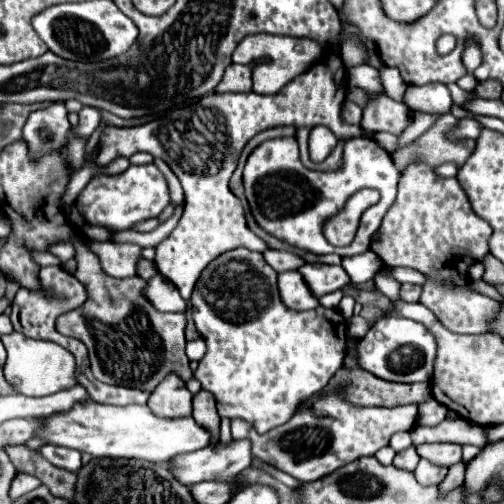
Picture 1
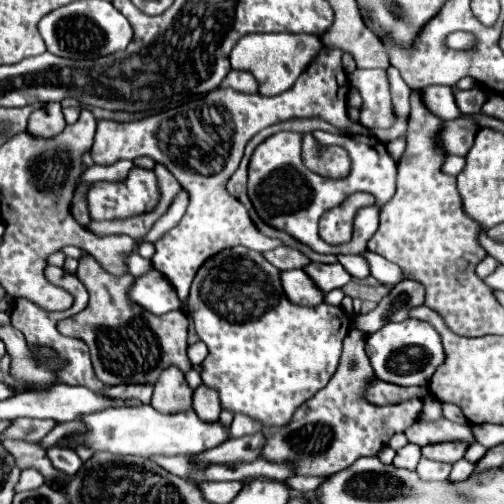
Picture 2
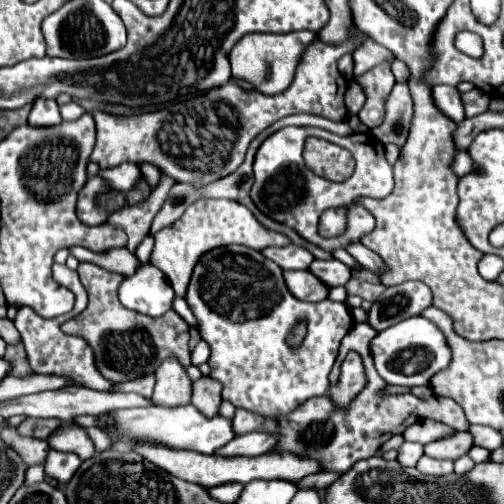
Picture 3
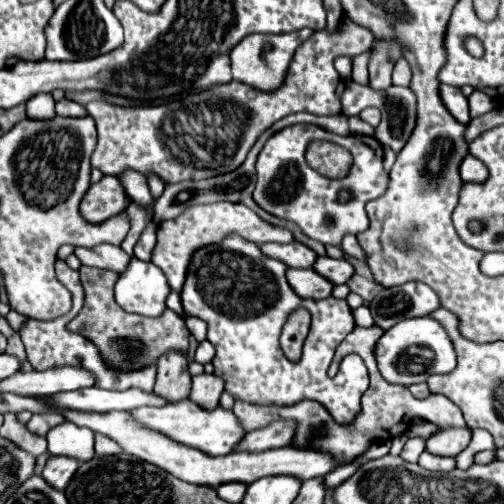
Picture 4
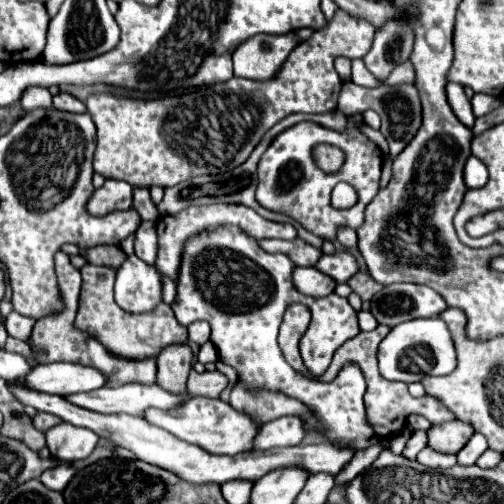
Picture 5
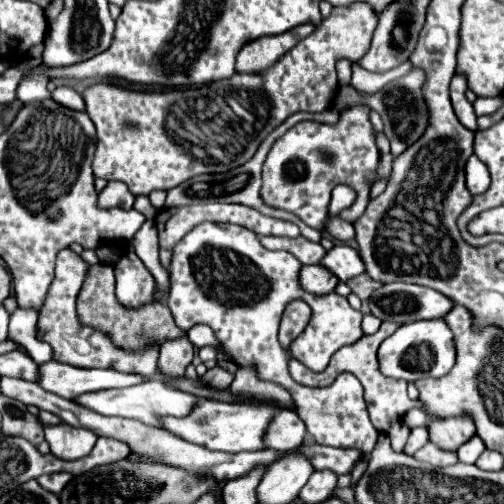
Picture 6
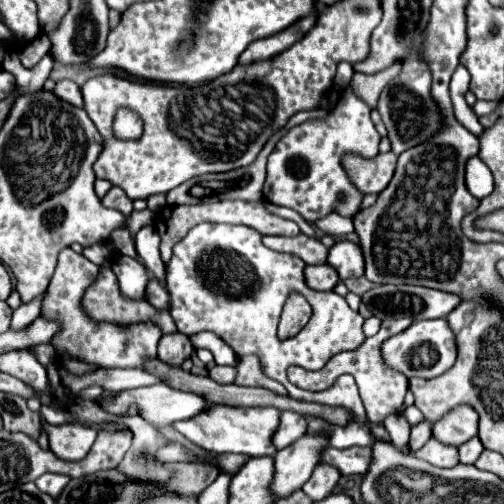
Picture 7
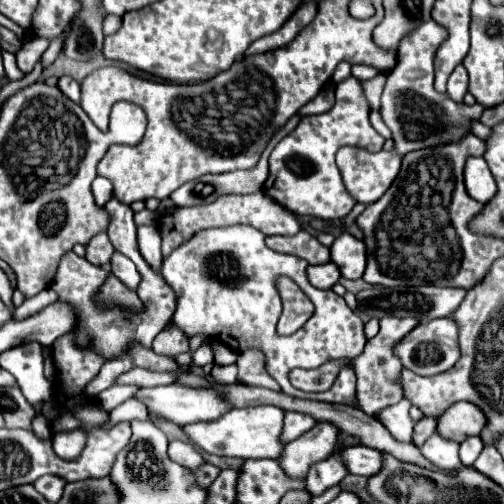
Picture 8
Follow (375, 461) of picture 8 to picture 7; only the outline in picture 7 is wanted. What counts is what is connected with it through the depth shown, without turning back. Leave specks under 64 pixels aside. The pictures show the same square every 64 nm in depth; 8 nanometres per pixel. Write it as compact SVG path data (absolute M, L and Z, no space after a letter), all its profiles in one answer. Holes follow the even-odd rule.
M332 446L324 448L320 454L320 464L332 464L338 468L344 476L354 476L354 474L366 474L368 466L372 460L372 450L370 448L346 448L346 450L336 450Z

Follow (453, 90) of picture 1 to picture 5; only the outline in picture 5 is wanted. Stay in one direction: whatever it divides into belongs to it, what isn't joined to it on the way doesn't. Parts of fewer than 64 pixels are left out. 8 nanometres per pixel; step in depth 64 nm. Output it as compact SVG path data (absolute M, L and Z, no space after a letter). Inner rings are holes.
M475 93L470 101L476 117L485 116L502 104L499 99L484 93Z

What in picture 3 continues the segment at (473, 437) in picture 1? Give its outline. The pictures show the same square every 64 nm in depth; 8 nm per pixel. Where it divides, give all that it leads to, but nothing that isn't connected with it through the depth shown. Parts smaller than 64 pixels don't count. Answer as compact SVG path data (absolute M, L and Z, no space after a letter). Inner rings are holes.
M418 420L416 424L412 424L410 428L406 428L404 432L404 438L408 442L418 442L422 446L434 442L434 440L440 440L440 438L446 438L446 436L452 436L456 434L456 430L448 424L442 424L442 422L436 422L436 420Z

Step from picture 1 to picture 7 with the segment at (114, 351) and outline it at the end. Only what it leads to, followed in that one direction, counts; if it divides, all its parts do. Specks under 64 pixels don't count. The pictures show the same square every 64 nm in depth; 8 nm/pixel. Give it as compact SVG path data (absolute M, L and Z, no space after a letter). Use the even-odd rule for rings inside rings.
M100 266L100 272L96 276L96 280L86 288L84 292L84 298L82 298L82 308L86 312L86 316L90 320L96 320L96 322L108 322L108 324L116 324L118 328L122 330L128 330L132 324L140 324L140 322L152 322L156 326L160 326L162 334L174 334L178 332L176 330L176 324L170 316L168 310L158 310L154 308L152 304L144 302L144 300L124 300L120 296L120 290L118 290L118 280L112 272L110 266Z

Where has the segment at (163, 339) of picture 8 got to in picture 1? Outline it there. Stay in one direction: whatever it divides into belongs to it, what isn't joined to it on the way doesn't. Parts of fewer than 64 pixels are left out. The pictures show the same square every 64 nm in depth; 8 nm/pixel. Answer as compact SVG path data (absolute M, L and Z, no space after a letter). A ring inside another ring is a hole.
M166 376L148 398L148 408L160 418L184 418L192 414L192 394L178 376Z

